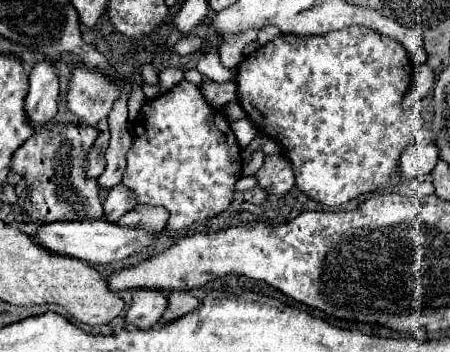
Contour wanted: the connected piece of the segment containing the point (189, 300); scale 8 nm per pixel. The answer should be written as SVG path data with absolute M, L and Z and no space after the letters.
M173 291L171 297L169 297L169 307L167 307L165 315L161 317L161 323L165 325L165 323L175 319L181 319L183 315L187 315L187 313L191 313L195 309L199 309L199 301L191 293L187 293L187 291Z

